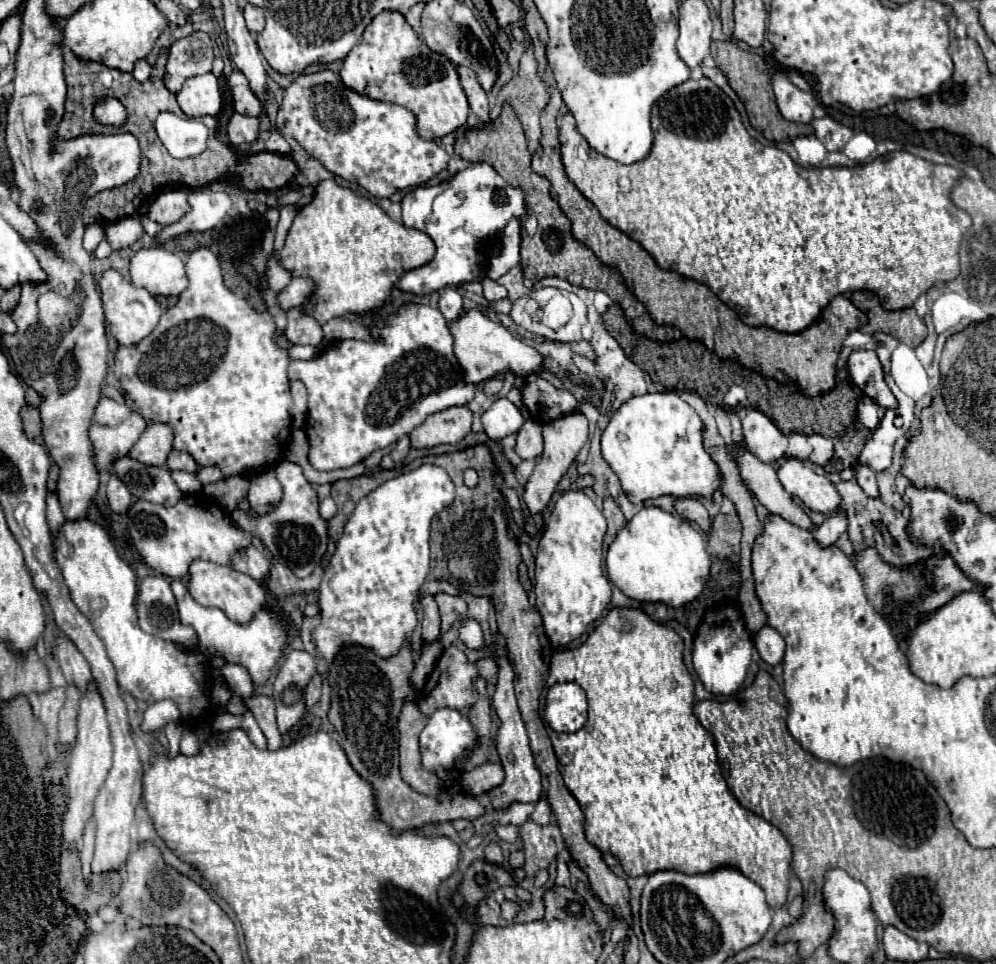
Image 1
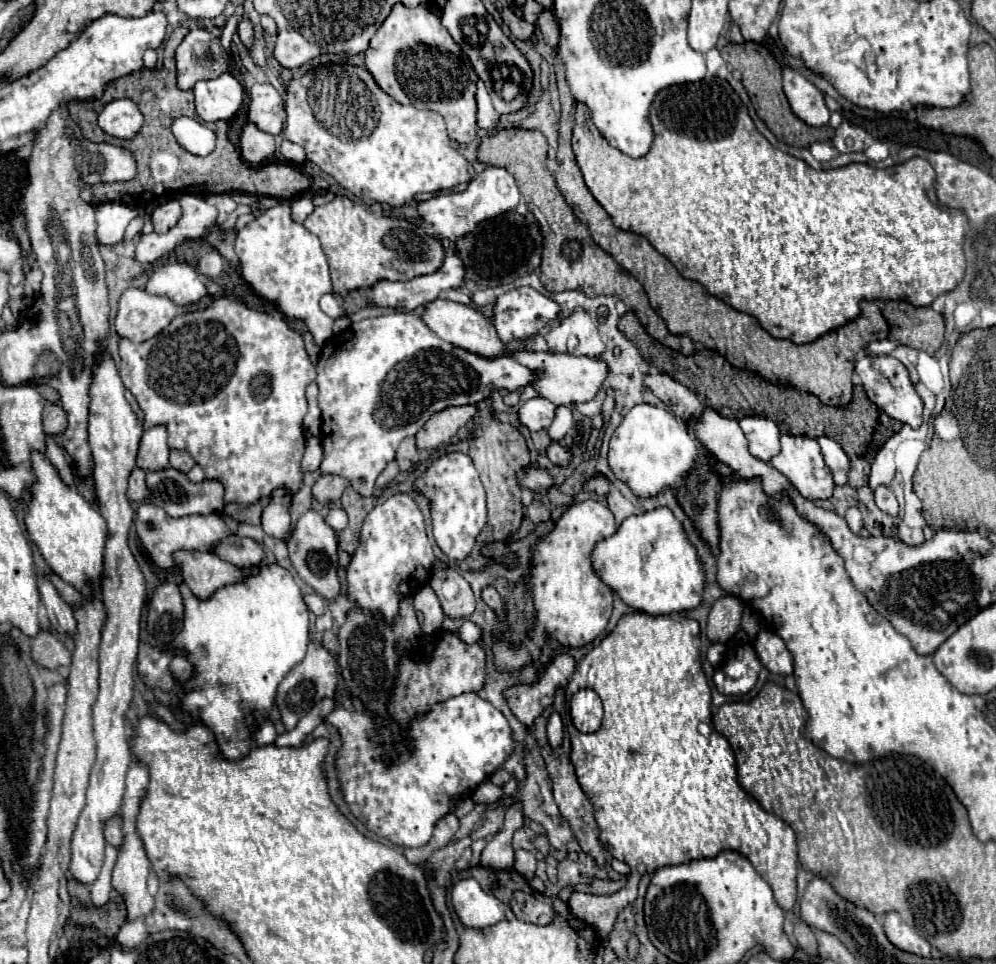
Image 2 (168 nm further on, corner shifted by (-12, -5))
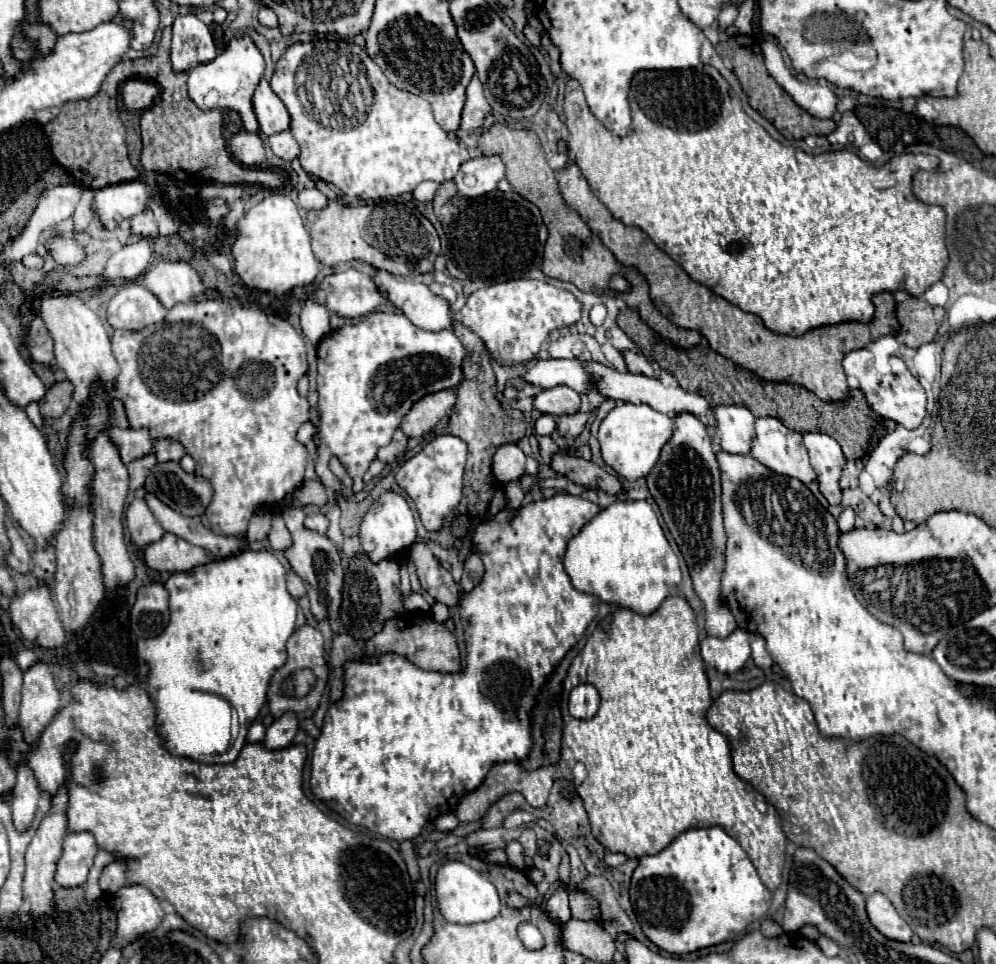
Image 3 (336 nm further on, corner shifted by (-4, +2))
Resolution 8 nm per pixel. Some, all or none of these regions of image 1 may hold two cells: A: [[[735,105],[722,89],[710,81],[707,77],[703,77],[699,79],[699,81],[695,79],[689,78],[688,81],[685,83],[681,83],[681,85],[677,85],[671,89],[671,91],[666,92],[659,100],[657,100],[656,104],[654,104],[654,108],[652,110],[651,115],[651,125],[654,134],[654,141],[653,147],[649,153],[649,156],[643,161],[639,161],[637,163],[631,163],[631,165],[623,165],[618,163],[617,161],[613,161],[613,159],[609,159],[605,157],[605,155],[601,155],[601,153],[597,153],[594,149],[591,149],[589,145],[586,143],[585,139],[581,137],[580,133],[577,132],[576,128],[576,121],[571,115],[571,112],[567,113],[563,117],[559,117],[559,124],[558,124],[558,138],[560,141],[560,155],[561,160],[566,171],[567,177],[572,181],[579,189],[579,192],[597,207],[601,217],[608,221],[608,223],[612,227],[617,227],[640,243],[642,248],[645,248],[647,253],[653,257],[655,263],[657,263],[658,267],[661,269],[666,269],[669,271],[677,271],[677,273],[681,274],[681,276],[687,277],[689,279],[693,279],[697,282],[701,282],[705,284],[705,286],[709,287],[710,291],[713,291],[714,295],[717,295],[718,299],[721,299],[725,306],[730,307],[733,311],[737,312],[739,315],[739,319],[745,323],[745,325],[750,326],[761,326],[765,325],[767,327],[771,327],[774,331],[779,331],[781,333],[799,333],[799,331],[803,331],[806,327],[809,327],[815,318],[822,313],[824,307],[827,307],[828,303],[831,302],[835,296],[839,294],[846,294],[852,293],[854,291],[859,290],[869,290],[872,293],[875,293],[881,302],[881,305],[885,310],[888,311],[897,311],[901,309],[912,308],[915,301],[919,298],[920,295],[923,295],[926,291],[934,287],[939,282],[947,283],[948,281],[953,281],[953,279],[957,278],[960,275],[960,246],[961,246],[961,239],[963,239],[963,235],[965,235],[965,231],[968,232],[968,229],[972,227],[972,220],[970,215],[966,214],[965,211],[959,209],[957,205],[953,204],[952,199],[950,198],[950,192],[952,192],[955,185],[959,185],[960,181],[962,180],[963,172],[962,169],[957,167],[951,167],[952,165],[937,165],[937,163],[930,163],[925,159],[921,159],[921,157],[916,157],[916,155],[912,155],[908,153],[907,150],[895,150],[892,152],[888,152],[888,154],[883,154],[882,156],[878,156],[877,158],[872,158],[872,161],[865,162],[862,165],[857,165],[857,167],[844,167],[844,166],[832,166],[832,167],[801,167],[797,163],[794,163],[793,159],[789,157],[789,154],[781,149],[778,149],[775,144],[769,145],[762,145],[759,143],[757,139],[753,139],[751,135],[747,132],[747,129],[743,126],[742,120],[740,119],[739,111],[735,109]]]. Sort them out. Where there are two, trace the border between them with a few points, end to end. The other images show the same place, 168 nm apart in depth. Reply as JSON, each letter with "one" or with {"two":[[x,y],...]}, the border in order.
{"A":"one"}

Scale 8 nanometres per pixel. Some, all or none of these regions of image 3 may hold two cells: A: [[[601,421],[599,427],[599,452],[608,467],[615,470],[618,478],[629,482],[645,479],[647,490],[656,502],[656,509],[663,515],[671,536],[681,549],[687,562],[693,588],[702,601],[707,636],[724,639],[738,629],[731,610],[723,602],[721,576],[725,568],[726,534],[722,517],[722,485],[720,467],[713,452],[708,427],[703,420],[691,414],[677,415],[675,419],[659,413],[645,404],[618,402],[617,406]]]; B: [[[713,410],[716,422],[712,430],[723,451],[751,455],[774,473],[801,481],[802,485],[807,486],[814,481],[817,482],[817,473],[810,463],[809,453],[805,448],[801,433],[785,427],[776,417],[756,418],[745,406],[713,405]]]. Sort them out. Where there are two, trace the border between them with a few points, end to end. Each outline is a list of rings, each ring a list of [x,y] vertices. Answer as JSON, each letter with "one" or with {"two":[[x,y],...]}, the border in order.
{"A":{"two":[[674,420],[674,431],[660,450],[658,459],[645,478]]},"B":{"two":[[756,418],[754,420],[755,436],[752,441],[750,454]]}}

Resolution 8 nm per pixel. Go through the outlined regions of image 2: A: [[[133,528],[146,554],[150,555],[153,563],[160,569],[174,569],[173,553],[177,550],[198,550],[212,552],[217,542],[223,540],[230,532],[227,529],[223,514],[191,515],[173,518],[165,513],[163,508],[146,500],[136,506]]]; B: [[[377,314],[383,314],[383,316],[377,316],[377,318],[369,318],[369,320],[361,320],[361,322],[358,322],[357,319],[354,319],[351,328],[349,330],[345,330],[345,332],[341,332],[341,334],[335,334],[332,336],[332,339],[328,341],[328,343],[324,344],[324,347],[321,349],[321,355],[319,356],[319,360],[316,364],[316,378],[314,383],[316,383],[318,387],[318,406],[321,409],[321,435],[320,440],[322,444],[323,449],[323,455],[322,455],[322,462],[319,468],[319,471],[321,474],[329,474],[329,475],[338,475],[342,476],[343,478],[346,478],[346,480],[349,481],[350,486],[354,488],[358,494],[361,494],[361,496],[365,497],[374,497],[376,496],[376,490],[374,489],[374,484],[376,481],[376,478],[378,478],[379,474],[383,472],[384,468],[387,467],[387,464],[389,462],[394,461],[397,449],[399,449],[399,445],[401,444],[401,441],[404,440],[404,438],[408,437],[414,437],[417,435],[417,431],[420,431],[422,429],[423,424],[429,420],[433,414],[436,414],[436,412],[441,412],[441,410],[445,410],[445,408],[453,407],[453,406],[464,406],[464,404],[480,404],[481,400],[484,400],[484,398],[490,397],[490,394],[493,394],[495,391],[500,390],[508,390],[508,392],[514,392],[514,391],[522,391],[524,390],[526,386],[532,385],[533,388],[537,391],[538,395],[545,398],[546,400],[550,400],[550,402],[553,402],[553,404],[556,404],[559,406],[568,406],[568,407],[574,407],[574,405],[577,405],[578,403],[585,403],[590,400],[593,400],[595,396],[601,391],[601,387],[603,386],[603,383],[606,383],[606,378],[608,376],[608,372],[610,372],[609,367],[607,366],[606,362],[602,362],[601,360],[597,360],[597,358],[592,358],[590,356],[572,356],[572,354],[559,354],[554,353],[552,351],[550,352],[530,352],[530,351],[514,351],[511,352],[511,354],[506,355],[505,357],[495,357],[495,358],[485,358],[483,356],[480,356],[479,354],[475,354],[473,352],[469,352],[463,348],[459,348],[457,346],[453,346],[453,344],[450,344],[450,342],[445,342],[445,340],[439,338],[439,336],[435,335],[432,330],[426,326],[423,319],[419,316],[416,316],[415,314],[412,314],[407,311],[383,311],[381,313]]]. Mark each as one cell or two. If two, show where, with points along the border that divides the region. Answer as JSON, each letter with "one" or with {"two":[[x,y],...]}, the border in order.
{"A":"one","B":{"two":[[510,355],[525,366],[539,372],[532,385]]}}

